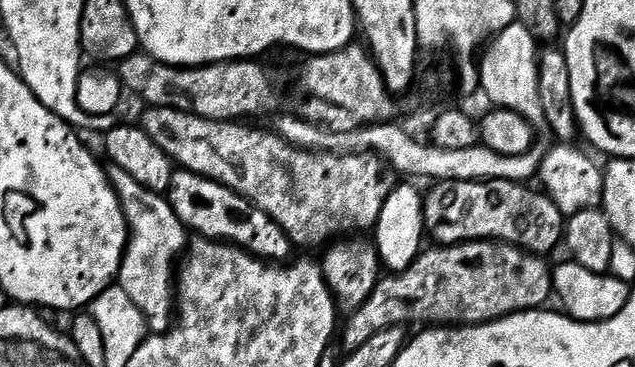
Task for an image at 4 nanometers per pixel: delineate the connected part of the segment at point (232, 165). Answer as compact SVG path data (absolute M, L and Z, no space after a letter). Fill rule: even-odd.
M151 107L146 112L143 121L141 120L141 127L178 168L213 179L229 187L234 193L240 193L246 201L252 201L261 211L265 211L265 215L272 217L296 246L326 246L344 235L359 235L363 233L362 229L374 230L386 197L393 188L393 181L387 178L386 171L367 151L300 149L279 136L278 132L266 133L263 129L250 129L247 126L250 124L247 123L210 121L176 109Z

